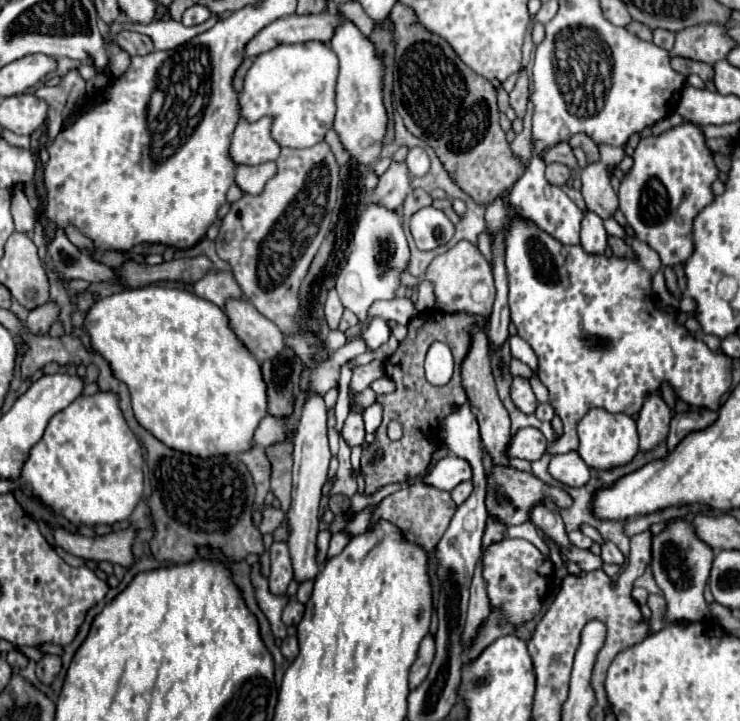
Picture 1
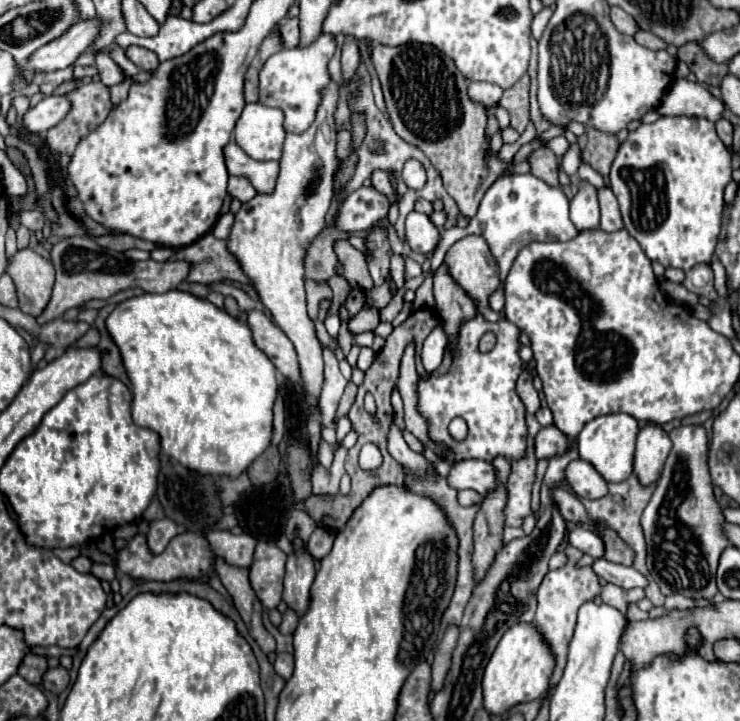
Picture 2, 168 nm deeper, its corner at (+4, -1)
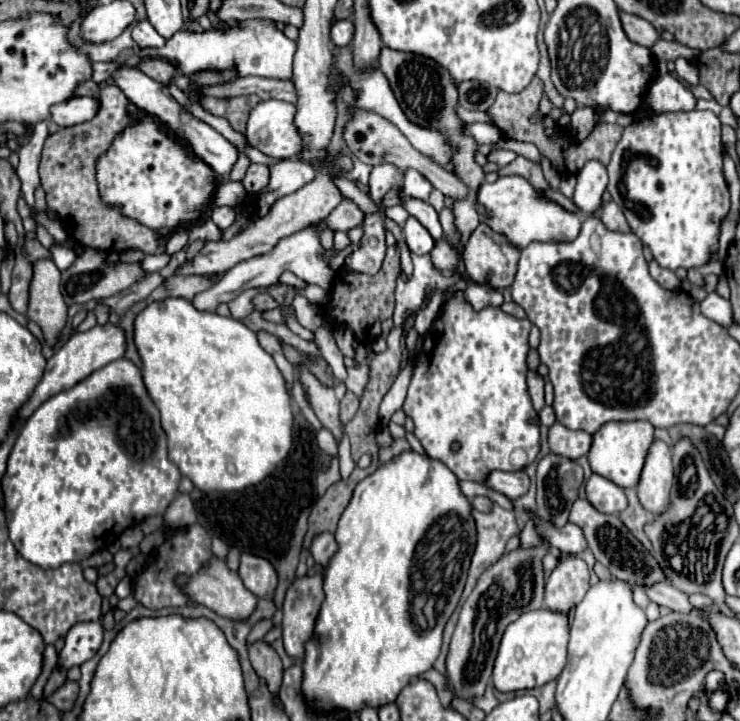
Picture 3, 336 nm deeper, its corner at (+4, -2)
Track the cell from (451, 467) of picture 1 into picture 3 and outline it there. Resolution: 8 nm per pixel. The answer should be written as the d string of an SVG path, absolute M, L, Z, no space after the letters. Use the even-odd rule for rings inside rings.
M494 471L490 473L486 485L490 489L496 489L504 493L508 499L518 499L528 493L530 489L530 477L524 471L514 471L514 473L504 473L504 471Z

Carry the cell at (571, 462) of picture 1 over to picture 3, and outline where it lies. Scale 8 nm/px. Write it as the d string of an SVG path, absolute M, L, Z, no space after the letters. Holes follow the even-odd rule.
M592 475L588 479L586 497L600 513L618 515L628 507L628 497L626 497L624 489L600 475Z

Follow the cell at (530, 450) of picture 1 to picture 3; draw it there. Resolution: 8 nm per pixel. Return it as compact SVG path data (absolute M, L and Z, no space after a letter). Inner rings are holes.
M554 423L548 433L548 443L550 443L552 453L578 459L578 457L588 455L592 447L592 435L586 431L572 431L564 427L562 423Z

